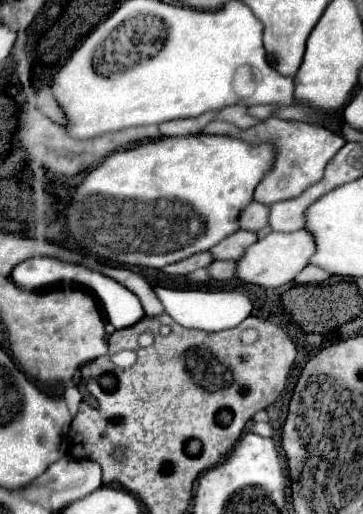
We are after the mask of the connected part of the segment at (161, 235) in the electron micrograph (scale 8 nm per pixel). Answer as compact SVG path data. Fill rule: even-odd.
M225 135L161 137L125 151L115 151L93 167L75 189L73 201L65 211L67 233L77 245L103 259L119 265L161 269L195 253L209 251L221 239L235 233L239 229L239 213L253 201L253 191L271 169L273 159L275 151L269 143L249 145Z

